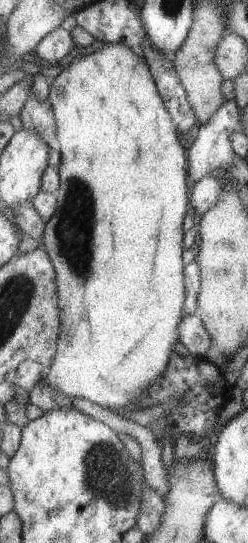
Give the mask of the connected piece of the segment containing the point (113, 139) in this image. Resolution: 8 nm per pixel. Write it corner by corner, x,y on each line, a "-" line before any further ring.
104,43
103,47
75,59
56,78
50,82
49,103
52,105
57,122
56,146
60,152
58,163
61,174
61,187
57,195
57,209
54,216
47,221
45,228
45,248
51,256
58,273
59,301
62,308
59,346
55,362
46,371
45,382
48,386
73,399
88,399
107,409
125,408
139,410
138,398
144,392
144,402
147,397
146,388
156,384
160,374
168,368
176,342
181,342
179,324
186,316
183,308
187,297
187,284
184,274
184,222
186,213
191,209
190,182
188,178
189,162
188,148
171,112
167,109
163,96
157,87
155,77
147,60
124,43

